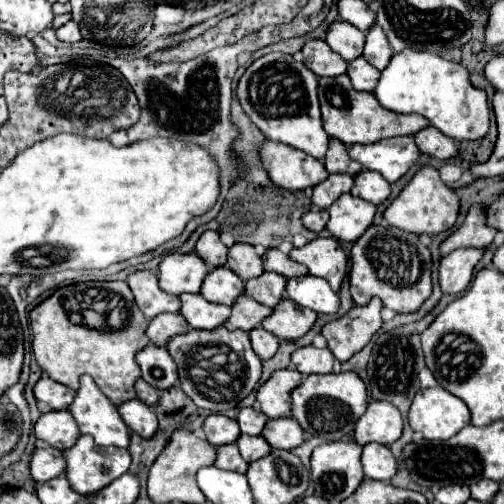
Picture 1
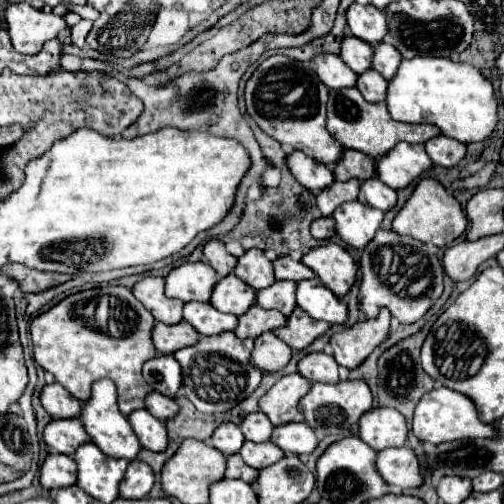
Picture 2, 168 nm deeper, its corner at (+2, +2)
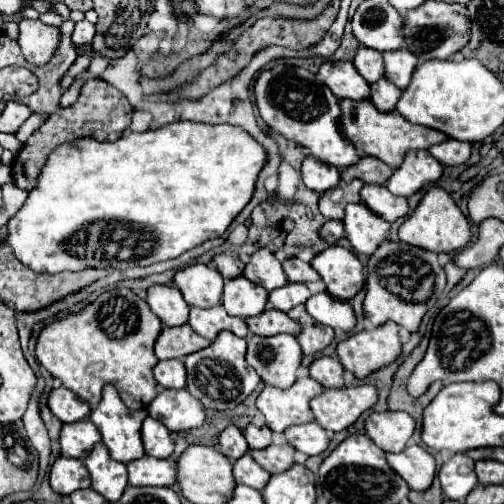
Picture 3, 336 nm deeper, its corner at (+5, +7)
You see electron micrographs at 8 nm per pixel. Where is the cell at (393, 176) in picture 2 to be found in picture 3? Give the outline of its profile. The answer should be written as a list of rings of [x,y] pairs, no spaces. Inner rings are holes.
[[[408,151],[402,165],[394,169],[386,187],[394,195],[408,197],[442,175],[442,165],[428,151]]]

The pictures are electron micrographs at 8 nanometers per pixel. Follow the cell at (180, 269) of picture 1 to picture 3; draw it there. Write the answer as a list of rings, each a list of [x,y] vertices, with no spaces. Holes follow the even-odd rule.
[[[204,263],[188,265],[176,271],[172,285],[180,289],[182,297],[192,307],[214,307],[222,299],[222,275],[218,269],[208,267]]]

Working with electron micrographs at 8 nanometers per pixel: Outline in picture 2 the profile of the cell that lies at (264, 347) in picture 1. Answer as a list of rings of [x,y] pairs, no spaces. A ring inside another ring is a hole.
[[[265,332],[255,340],[251,362],[259,370],[273,374],[273,372],[281,372],[289,364],[291,356],[293,356],[291,346],[287,346],[273,332]]]

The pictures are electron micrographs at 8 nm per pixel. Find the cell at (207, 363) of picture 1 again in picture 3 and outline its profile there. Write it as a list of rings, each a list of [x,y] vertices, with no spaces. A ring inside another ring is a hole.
[[[230,331],[218,333],[214,343],[206,349],[190,353],[184,357],[186,365],[186,391],[198,399],[206,409],[234,409],[242,403],[260,383],[258,373],[246,365],[246,339],[238,337]]]

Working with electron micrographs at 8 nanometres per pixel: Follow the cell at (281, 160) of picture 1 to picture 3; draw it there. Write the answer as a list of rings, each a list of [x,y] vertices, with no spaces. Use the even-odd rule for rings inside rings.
[[[306,157],[302,161],[302,181],[308,189],[324,193],[340,185],[340,171],[334,165],[326,165],[316,157]]]

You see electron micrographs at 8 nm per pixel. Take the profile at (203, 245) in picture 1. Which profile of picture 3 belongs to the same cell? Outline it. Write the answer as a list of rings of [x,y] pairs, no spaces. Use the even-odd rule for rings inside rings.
[[[220,253],[220,255],[216,255],[212,261],[214,261],[216,269],[220,271],[220,275],[222,275],[224,279],[230,279],[230,277],[238,277],[238,275],[242,275],[244,263],[242,263],[236,255]]]

